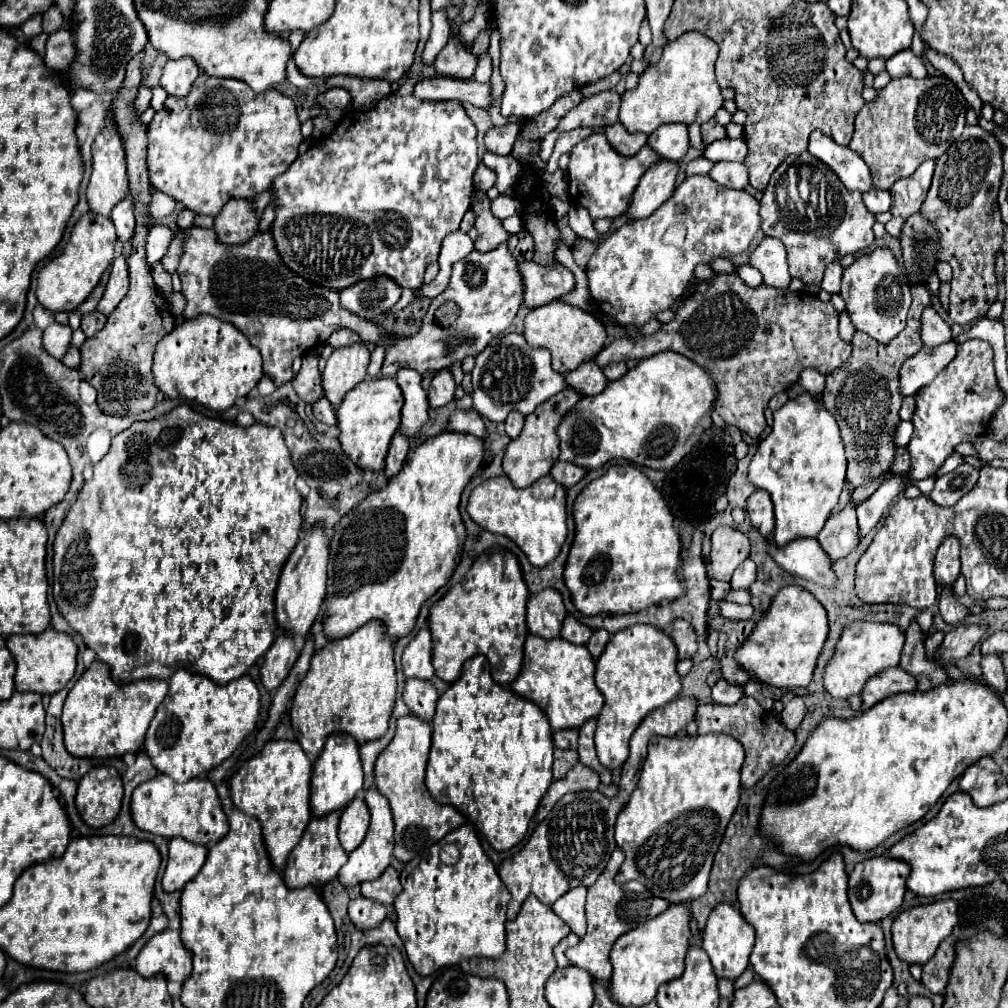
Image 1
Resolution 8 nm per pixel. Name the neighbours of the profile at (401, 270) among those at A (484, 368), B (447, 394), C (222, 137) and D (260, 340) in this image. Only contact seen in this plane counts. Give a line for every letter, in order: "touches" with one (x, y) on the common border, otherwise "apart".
A: apart
B: apart
C: touches (284, 172)
D: touches (295, 271)

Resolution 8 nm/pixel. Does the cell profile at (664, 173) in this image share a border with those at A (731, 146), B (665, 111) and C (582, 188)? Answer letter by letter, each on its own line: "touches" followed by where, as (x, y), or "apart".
A: apart
B: apart
C: touches (638, 182)

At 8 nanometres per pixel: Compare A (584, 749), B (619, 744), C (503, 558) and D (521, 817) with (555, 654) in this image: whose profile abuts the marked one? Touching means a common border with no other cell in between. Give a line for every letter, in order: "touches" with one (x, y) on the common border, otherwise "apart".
A: touches (587, 721)
B: touches (598, 688)
C: touches (521, 661)
D: touches (535, 704)

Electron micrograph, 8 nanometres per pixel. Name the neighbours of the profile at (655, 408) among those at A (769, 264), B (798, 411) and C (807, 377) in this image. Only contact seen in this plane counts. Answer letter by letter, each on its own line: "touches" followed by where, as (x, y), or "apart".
A: apart
B: apart
C: apart

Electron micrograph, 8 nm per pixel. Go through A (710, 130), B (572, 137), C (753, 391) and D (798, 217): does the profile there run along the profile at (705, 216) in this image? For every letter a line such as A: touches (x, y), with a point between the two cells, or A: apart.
A: apart
B: apart
C: touches (690, 288)
D: touches (759, 215)

